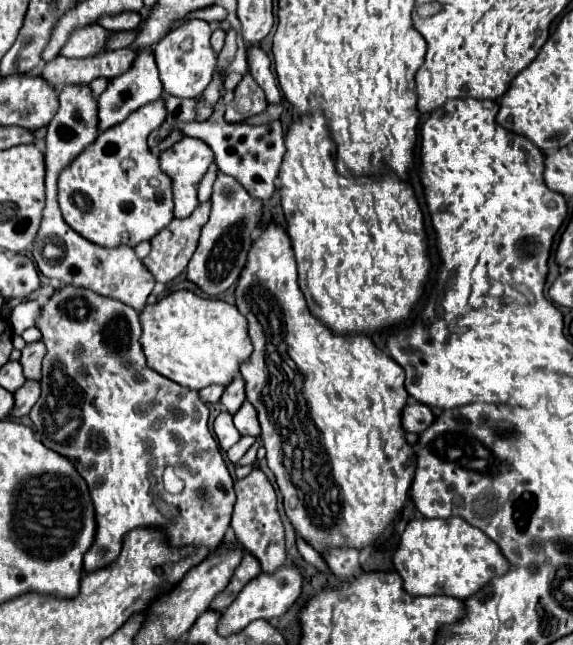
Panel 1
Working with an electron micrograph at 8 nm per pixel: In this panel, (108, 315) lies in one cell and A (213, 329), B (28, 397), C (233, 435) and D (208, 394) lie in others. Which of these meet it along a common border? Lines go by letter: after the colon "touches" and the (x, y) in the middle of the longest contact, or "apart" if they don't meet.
A: touches (155, 369)
B: touches (39, 396)
C: touches (218, 445)
D: touches (200, 399)

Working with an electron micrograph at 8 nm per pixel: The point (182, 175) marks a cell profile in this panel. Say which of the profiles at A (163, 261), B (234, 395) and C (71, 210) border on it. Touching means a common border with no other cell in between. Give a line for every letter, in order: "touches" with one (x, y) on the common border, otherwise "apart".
A: touches (189, 214)
B: apart
C: touches (170, 183)

